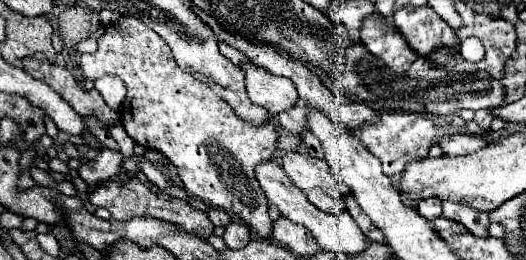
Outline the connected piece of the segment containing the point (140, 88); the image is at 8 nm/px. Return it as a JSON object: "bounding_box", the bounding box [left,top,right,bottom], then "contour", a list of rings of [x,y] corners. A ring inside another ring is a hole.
{"bounding_box":[80,17,278,239],"contour":[[[122,17],[110,23],[98,39],[98,51],[92,55],[84,53],[80,57],[80,69],[84,77],[92,81],[105,74],[114,74],[126,83],[128,95],[120,107],[120,113],[122,113],[120,121],[126,133],[136,143],[144,145],[146,149],[160,151],[168,161],[178,165],[180,181],[184,189],[188,191],[188,195],[200,197],[204,203],[224,209],[228,213],[234,213],[234,215],[238,213],[240,219],[250,229],[254,229],[254,233],[260,239],[268,239],[272,235],[272,219],[268,217],[268,201],[258,181],[254,179],[254,167],[262,161],[268,161],[276,147],[278,133],[270,121],[262,125],[250,125],[242,121],[242,117],[238,117],[234,109],[210,89],[210,85],[178,69],[178,63],[174,61],[166,41],[162,41],[158,33],[154,33],[150,27],[146,27],[142,21],[136,21],[134,17]]]}

